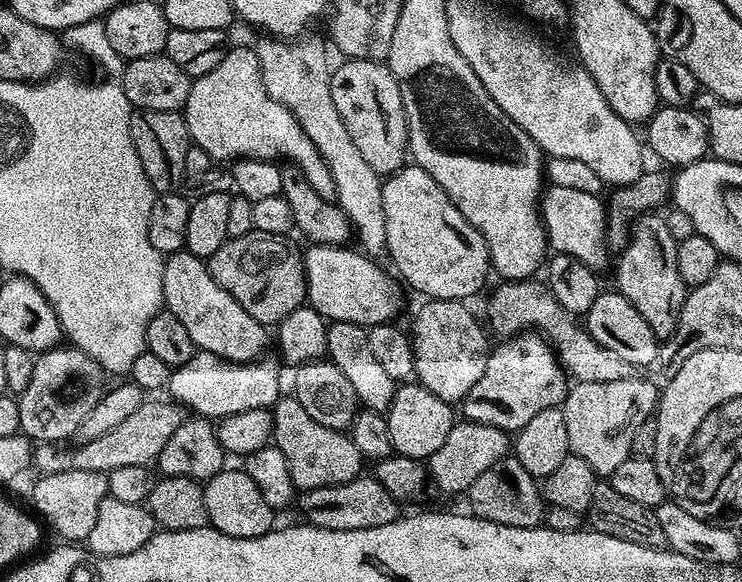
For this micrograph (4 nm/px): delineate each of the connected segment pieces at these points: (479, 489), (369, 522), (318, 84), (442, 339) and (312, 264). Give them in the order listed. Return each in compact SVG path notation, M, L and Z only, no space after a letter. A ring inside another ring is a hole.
M512 454L505 456L503 460L494 462L494 466L490 466L490 470L478 474L478 478L474 478L474 482L467 490L466 499L468 499L469 506L472 507L469 508L471 515L479 516L480 519L489 520L495 524L518 526L519 528L539 528L544 522L546 501L541 485L538 483L537 477L526 474L522 462L518 462L515 455Z
M361 474L356 479L339 484L326 486L318 490L300 492L298 505L305 521L314 528L326 530L370 530L370 526L386 526L399 520L402 515L401 501L376 481L375 475Z
M305 35L303 38L260 38L254 44L256 62L260 66L260 77L264 83L264 89L274 98L274 102L282 102L290 114L302 126L306 138L317 147L317 152L322 156L326 166L330 168L330 175L334 178L336 187L336 201L344 211L344 217L354 229L355 239L360 239L359 247L365 253L375 254L385 251L386 242L386 210L382 206L382 183L381 173L375 172L370 166L366 166L366 160L358 151L358 146L350 139L350 134L346 134L346 122L342 122L342 114L338 114L334 106L334 98L330 98L330 82L332 73L330 63L328 64L328 52L324 49L324 44L316 36Z
M429 299L417 310L412 320L412 332L410 330L415 379L426 390L430 390L430 394L438 394L438 398L453 406L464 401L478 378L486 374L490 351L489 333L483 323L480 325L476 321L475 314L468 306L462 300Z
M312 244L309 252L302 256L302 272L306 277L307 303L328 322L354 322L371 326L373 324L387 324L396 312L396 301L400 296L391 294L388 280L378 265L374 264L369 255L352 246L337 246L334 244Z

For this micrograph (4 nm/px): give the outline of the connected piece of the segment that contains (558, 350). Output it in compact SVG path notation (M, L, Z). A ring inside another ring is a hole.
M529 278L526 280L510 280L497 283L492 297L488 300L488 320L492 323L491 331L497 332L497 337L507 338L517 335L525 330L531 330L544 337L552 345L560 367L575 383L582 382L618 382L629 380L637 375L638 369L635 364L622 362L618 354L606 350L606 346L598 346L594 338L588 333L583 323L577 322L567 312L562 311L558 302L552 296L547 283L539 279Z

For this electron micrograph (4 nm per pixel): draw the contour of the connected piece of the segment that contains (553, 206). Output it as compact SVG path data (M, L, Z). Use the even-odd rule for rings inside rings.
M552 186L543 193L539 206L544 233L548 235L548 247L553 253L573 256L597 270L603 270L607 266L610 253L608 243L604 240L606 204L599 195L569 187Z

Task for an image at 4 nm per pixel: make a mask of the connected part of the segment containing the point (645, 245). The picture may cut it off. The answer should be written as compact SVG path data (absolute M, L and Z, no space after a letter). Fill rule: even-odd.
M645 214L631 225L628 245L624 252L619 253L620 265L616 268L615 287L628 299L630 306L642 314L642 319L661 342L674 334L684 299L689 293L682 282L682 274L678 274L677 243L677 240L670 238L663 215Z

